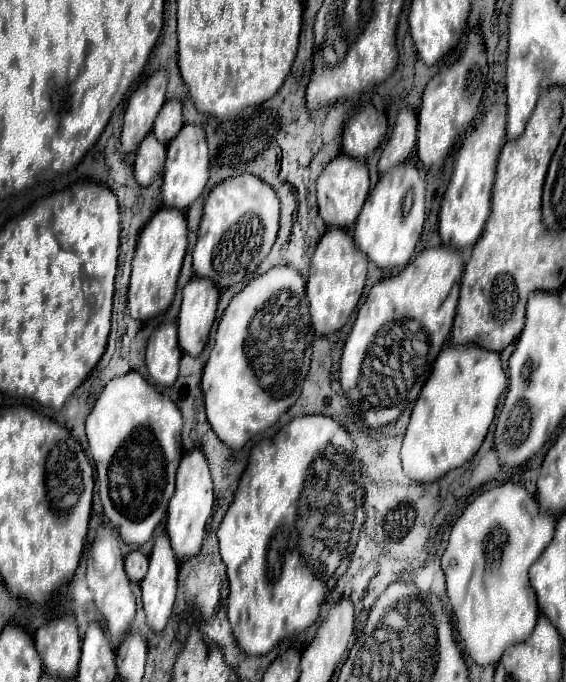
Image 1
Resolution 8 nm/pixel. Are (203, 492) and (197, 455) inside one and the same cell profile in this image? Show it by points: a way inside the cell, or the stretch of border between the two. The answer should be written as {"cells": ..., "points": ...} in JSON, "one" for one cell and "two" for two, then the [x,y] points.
{"cells":"one","points":[[199,491]]}

